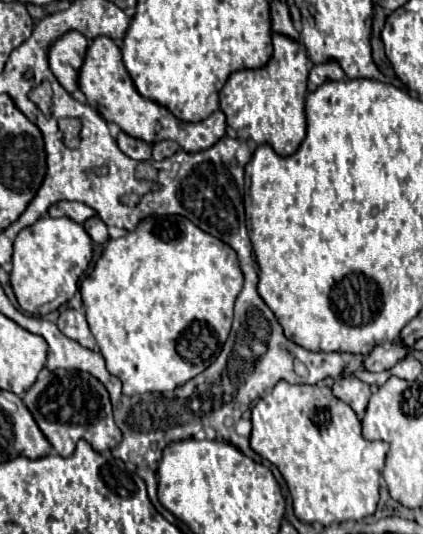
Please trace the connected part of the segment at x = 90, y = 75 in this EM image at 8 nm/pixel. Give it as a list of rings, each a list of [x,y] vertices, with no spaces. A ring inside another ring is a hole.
[[[95,37],[85,53],[83,65],[79,69],[77,77],[79,89],[85,93],[89,105],[103,115],[105,121],[117,123],[121,131],[125,131],[131,137],[139,137],[147,143],[157,143],[163,139],[177,141],[185,151],[203,151],[215,145],[225,135],[225,115],[221,111],[215,111],[211,117],[207,117],[201,123],[185,123],[179,121],[169,109],[163,105],[149,101],[141,97],[123,65],[121,51],[109,37]]]

